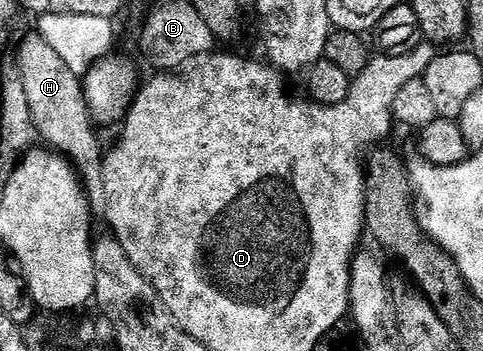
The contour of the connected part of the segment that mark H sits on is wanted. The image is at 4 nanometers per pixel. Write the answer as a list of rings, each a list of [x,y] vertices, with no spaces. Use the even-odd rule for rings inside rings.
[[[38,34],[25,37],[23,45],[20,48],[18,45],[17,63],[25,86],[25,102],[29,102],[31,123],[35,125],[38,139],[43,139],[47,143],[44,145],[70,158],[88,189],[102,189],[105,148],[95,137],[96,125],[87,106],[84,81],[65,66],[57,50],[53,50],[53,46],[49,46],[49,42]]]

